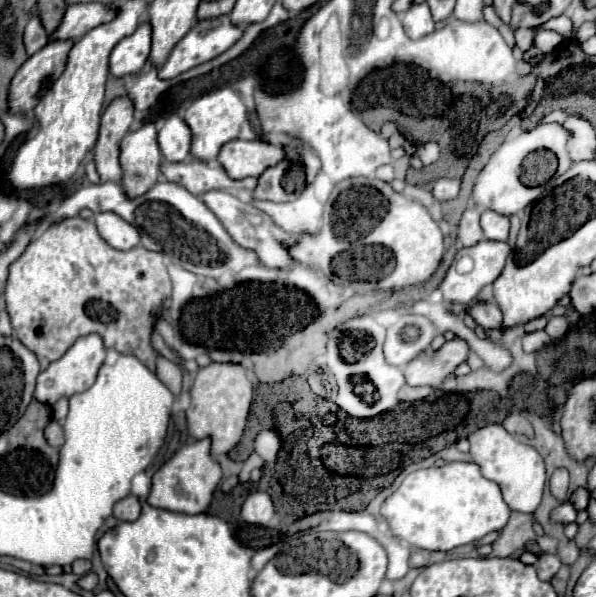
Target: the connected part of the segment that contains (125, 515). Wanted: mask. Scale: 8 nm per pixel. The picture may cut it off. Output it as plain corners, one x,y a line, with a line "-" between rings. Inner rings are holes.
127,496
113,508
113,516
117,520
137,520
141,514
141,502
137,496

